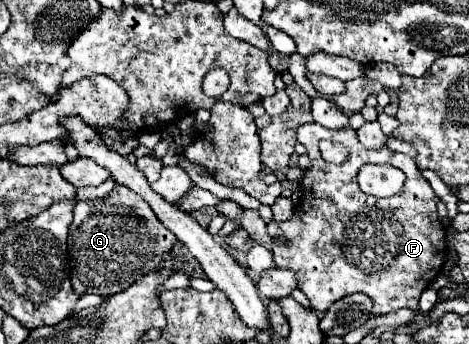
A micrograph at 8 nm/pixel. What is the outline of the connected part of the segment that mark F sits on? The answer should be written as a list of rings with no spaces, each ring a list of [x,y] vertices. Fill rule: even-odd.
[[[311,122],[297,128],[297,138],[307,148],[307,154],[311,158],[311,168],[305,170],[305,176],[301,180],[301,196],[293,216],[287,222],[267,224],[267,232],[273,240],[271,252],[275,266],[295,270],[295,276],[299,276],[299,290],[309,298],[311,308],[317,312],[327,312],[329,306],[335,304],[335,300],[341,300],[343,296],[355,292],[361,292],[371,298],[373,310],[370,312],[370,318],[395,312],[399,308],[417,310],[421,292],[429,286],[429,282],[433,282],[441,274],[441,268],[449,256],[449,248],[447,248],[445,228],[437,216],[437,196],[431,184],[421,176],[415,160],[405,154],[393,152],[389,148],[367,150],[357,140],[357,132],[351,126],[343,130],[329,130],[317,122]],[[323,138],[343,142],[351,150],[349,160],[339,166],[325,162],[319,152],[319,140]],[[369,162],[393,164],[395,168],[405,172],[403,190],[389,198],[363,194],[357,184],[357,172],[363,164]]]

